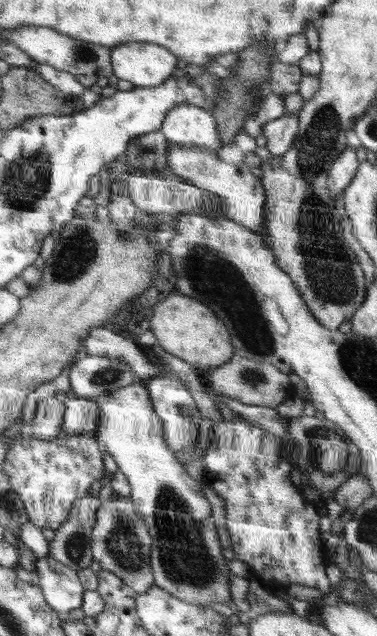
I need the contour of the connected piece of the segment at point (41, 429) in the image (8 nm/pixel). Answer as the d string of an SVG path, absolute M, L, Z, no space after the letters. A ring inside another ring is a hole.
M47 396L37 402L36 414L32 420L33 435L36 438L52 440L63 430L65 401Z

